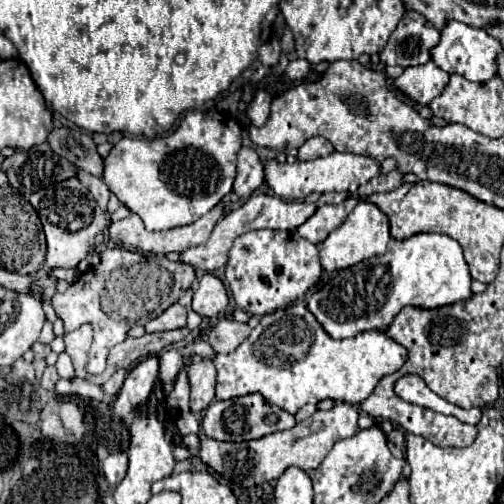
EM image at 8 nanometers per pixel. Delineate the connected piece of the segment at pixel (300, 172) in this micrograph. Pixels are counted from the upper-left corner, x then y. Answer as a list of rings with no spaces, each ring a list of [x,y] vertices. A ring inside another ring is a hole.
[[[333,152],[327,158],[317,158],[311,162],[295,162],[295,164],[281,164],[275,158],[263,162],[265,168],[265,182],[273,188],[273,192],[287,200],[299,200],[307,198],[311,192],[325,194],[325,192],[355,192],[357,186],[363,186],[365,182],[377,178],[381,174],[381,164],[369,156],[357,156],[357,154],[343,154]]]

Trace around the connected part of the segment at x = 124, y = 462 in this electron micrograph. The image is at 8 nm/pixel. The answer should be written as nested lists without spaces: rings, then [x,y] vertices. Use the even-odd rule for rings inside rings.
[[[124,451],[109,454],[109,458],[103,462],[103,472],[110,485],[116,486],[121,482],[121,478],[125,478],[128,462],[128,455]]]

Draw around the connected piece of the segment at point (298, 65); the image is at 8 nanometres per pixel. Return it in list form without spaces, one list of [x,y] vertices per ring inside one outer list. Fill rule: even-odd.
[[[297,58],[297,60],[289,62],[289,66],[287,66],[285,74],[287,74],[287,76],[293,80],[293,82],[301,82],[301,80],[307,76],[309,68],[311,68],[311,64],[309,64],[307,60],[303,60],[303,58]]]

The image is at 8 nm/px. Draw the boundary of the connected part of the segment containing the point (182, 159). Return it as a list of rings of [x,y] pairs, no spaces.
[[[187,112],[179,128],[167,136],[143,140],[143,138],[121,138],[109,156],[103,160],[103,182],[109,192],[113,192],[121,204],[125,204],[133,214],[137,214],[147,230],[171,230],[175,226],[185,226],[195,222],[199,216],[207,214],[225,194],[231,192],[235,180],[237,152],[241,150],[241,128],[239,124],[217,112]]]

